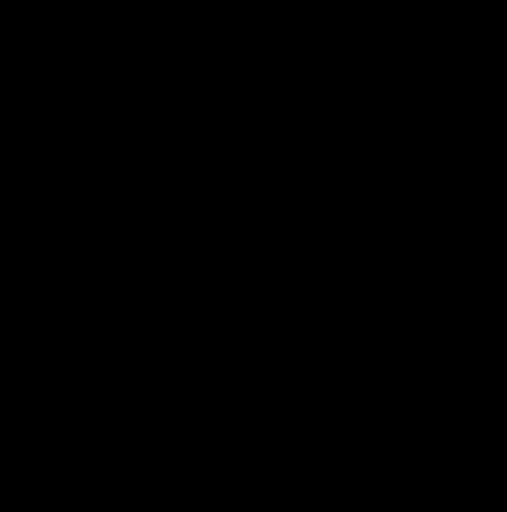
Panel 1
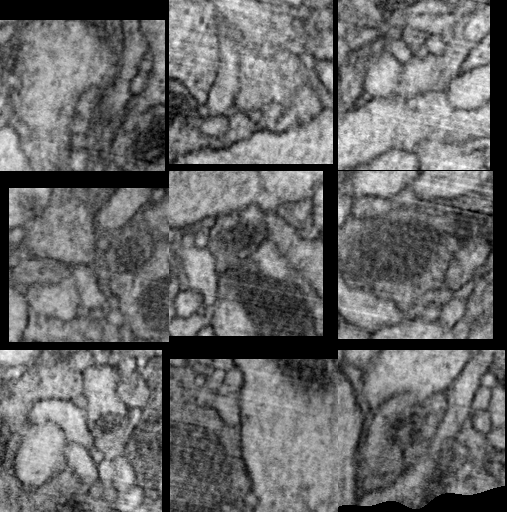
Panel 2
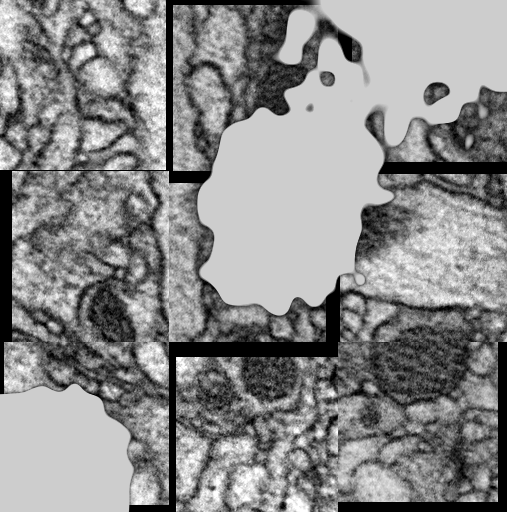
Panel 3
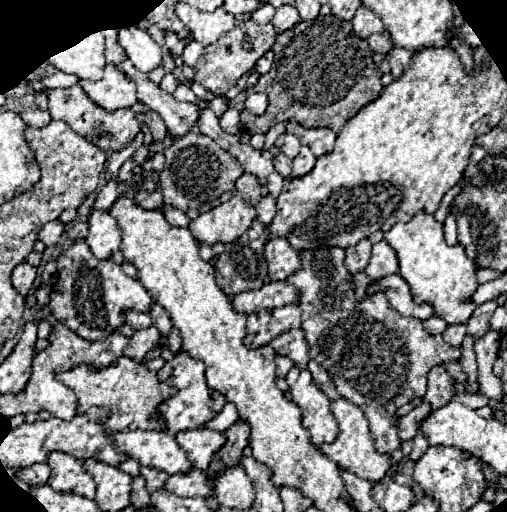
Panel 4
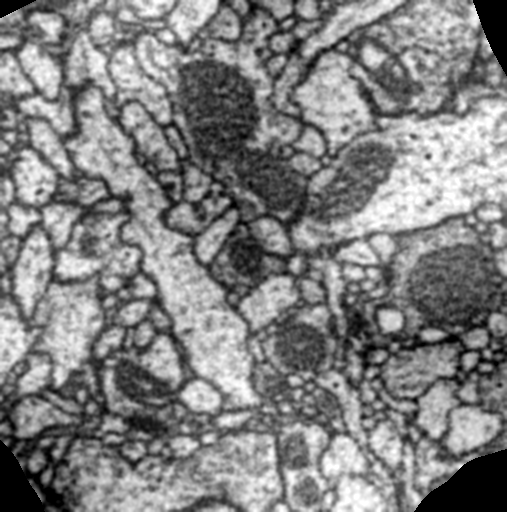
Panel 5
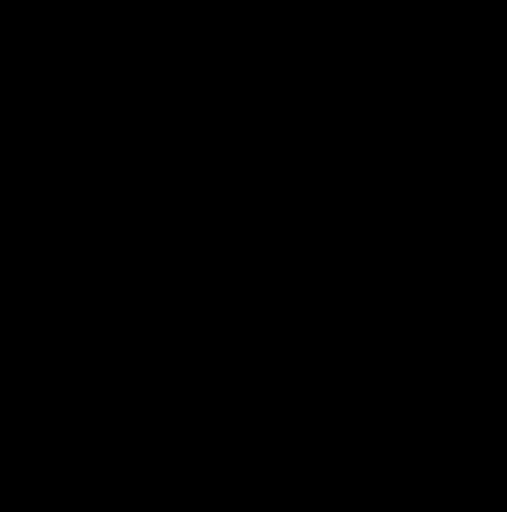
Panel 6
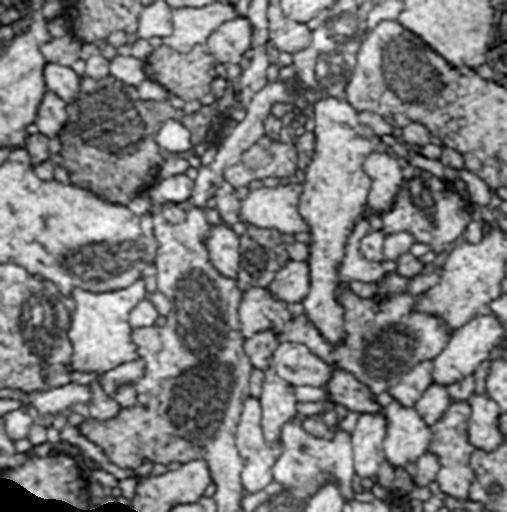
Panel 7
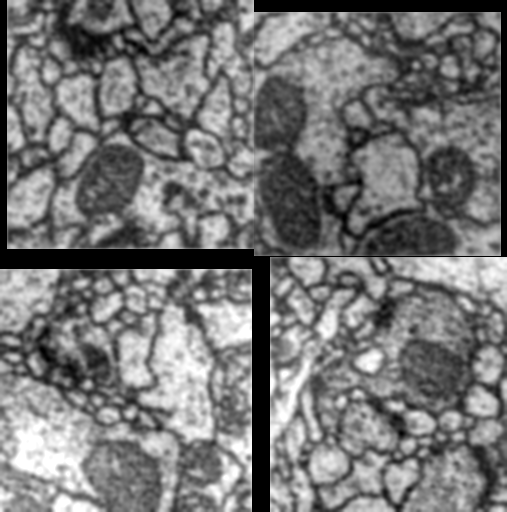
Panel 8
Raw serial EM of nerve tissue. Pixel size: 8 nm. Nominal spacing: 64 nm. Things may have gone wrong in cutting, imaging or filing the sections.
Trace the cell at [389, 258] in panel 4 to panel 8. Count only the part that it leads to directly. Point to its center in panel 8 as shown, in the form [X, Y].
[343, 196]

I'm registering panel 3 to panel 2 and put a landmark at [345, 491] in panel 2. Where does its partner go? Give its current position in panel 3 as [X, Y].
[496, 215]

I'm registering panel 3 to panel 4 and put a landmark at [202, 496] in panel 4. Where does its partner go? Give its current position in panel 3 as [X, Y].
[63, 97]

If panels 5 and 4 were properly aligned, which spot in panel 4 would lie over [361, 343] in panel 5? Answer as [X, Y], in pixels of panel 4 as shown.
[224, 121]

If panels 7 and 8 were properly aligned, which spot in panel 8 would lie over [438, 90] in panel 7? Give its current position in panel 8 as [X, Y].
[94, 461]

